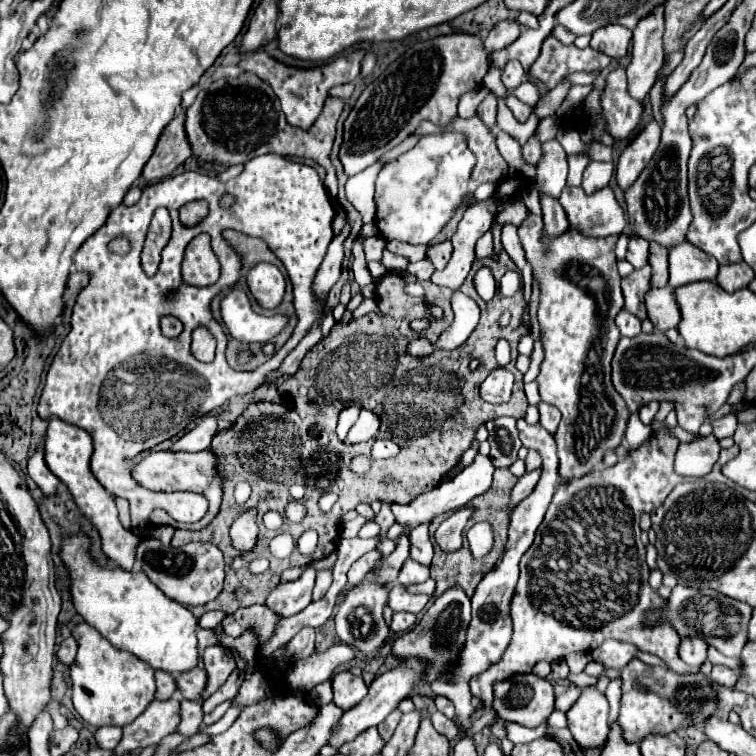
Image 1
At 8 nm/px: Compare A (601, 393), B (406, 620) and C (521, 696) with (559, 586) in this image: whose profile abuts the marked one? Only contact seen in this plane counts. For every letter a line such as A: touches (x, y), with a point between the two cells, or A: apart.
A: touches (576, 477)
B: apart
C: touches (502, 681)

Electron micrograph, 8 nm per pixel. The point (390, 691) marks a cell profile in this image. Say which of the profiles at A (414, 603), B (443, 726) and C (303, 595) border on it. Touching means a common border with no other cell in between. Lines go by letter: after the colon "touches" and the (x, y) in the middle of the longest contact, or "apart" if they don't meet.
A: apart
B: apart
C: apart

